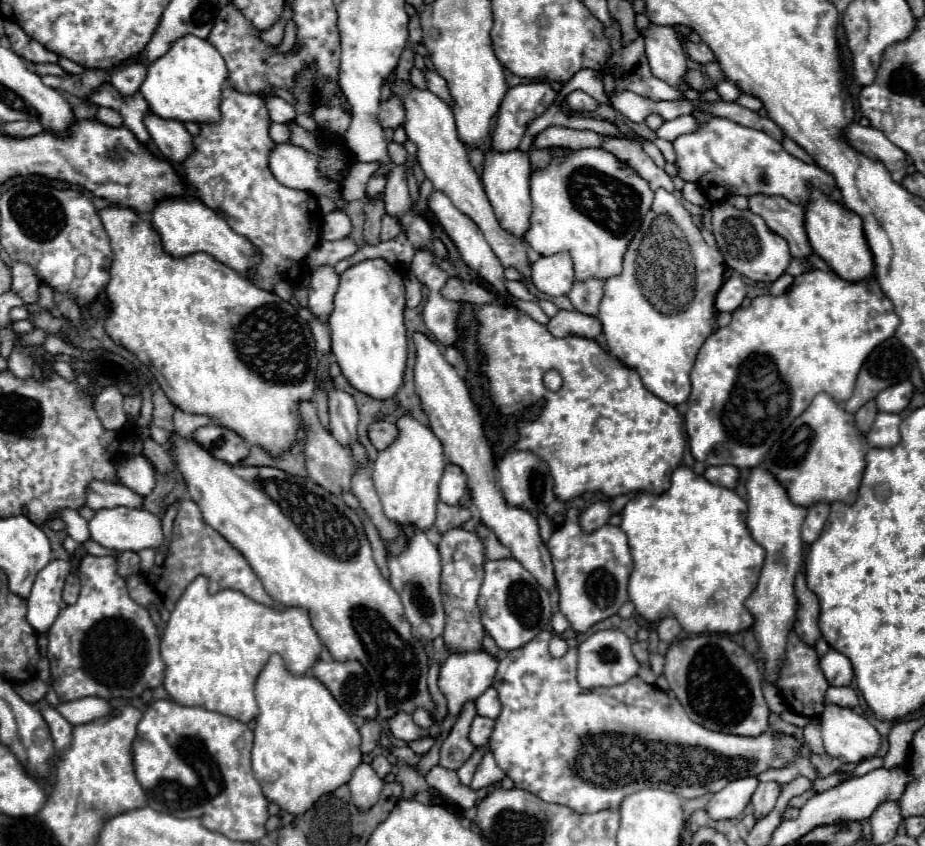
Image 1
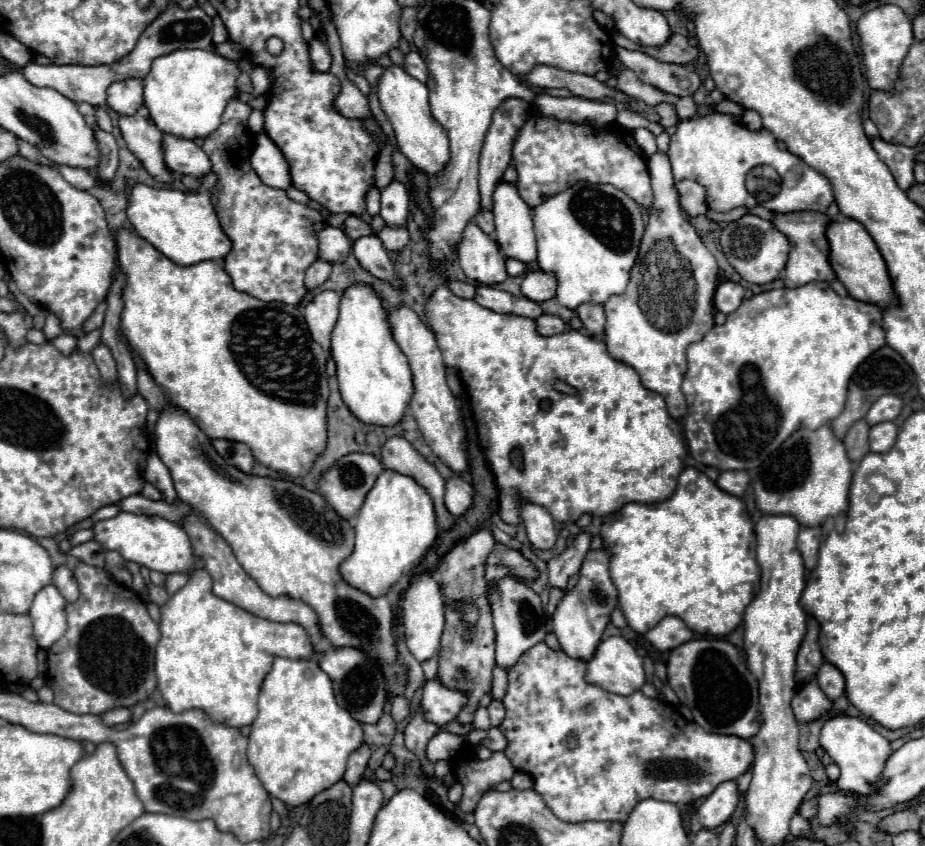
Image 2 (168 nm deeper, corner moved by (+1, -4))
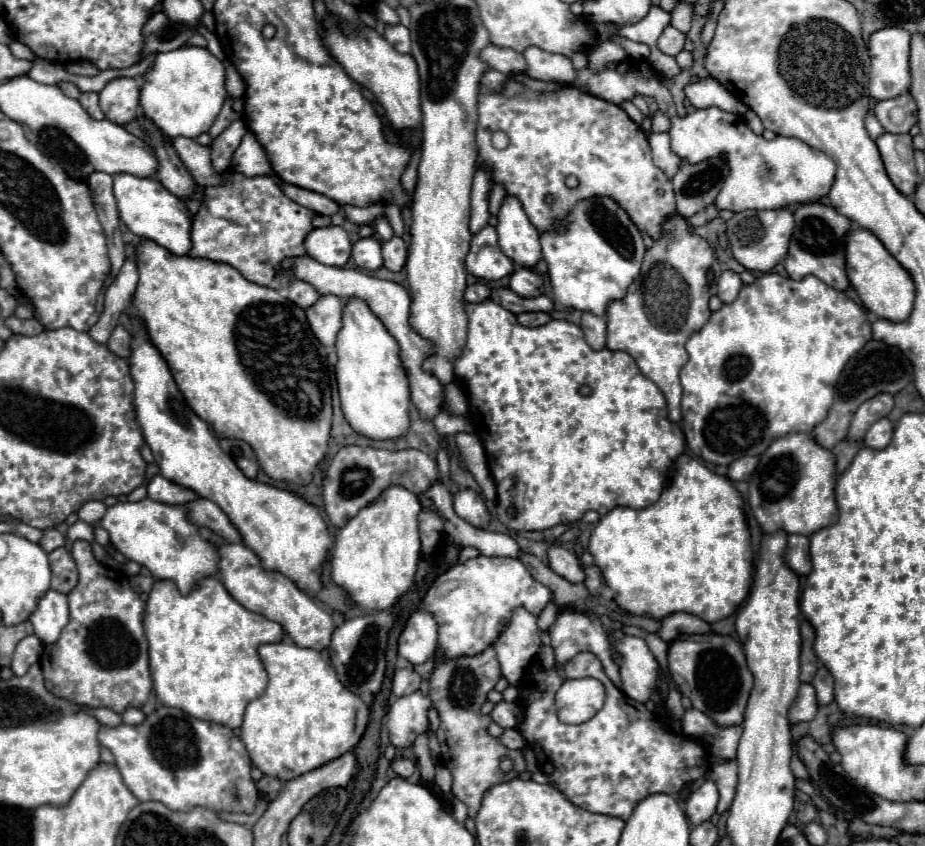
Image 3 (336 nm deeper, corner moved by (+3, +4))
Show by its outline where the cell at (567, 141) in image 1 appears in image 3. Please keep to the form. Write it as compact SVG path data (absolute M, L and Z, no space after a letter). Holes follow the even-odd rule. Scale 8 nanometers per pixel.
M506 196L498 212L498 244L502 252L518 266L534 266L540 258L538 230L528 220L522 204L514 196Z

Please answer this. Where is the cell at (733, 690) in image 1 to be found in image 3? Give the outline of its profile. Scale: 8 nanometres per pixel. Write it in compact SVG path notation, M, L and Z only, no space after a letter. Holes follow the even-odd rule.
M692 634L680 636L670 642L668 666L672 678L682 692L690 698L692 706L704 712L718 726L740 726L744 720L746 700L752 690L752 672L746 666L744 650L732 636L722 634Z

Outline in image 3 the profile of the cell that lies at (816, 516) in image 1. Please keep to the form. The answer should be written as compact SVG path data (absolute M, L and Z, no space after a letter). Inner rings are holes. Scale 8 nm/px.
M802 534L788 536L786 564L796 574L810 574L810 538L808 536L802 536Z

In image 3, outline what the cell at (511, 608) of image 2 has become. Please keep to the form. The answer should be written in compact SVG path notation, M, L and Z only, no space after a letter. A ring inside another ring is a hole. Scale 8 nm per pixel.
M514 608L510 624L494 642L502 676L518 686L530 662L540 650L540 628L538 618L526 608Z

